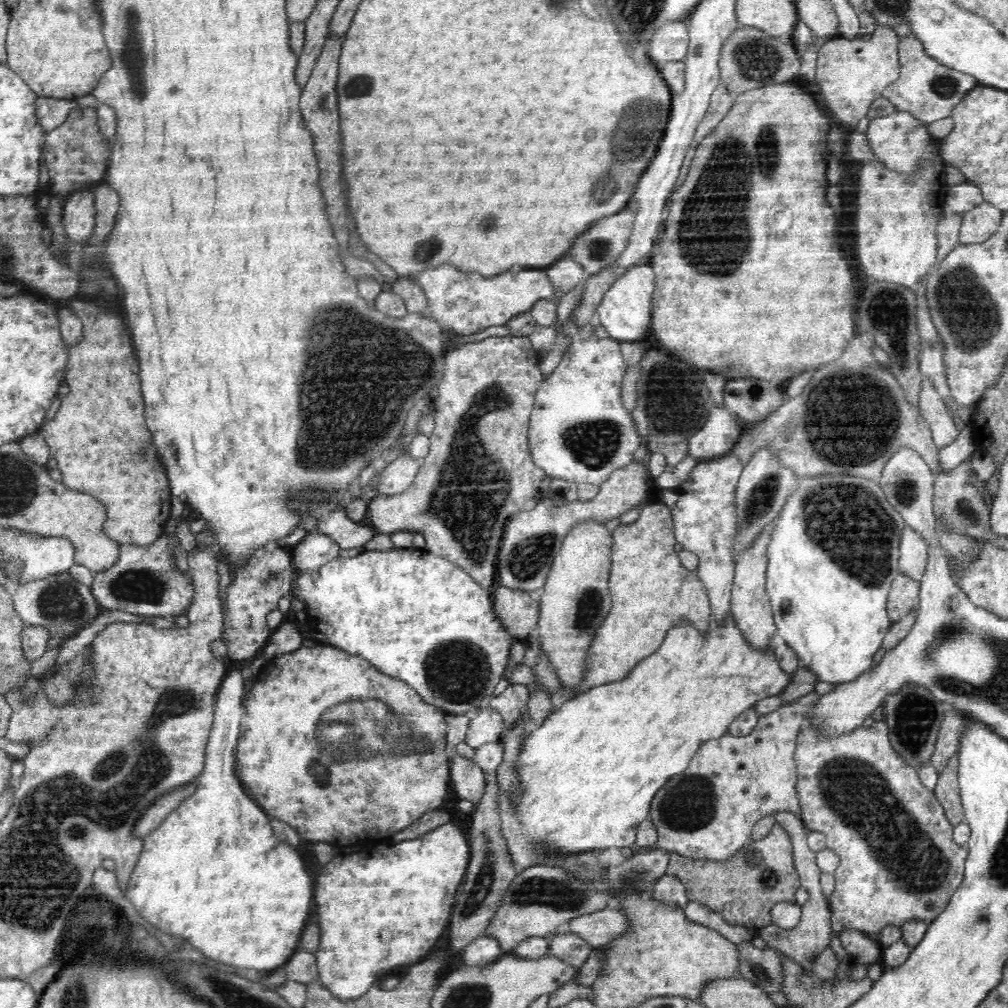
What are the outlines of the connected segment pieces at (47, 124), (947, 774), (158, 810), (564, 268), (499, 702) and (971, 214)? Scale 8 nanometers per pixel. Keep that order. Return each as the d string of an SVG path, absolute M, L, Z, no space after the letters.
M36 98L36 115L45 134L57 129L69 118L69 114L78 106L77 100L61 98Z
M956 754L952 756L946 768L939 771L938 784L934 790L935 797L945 810L945 815L954 826L965 820L958 784L958 771L959 760Z
M197 783L186 785L184 789L174 790L173 793L166 794L160 801L155 802L154 806L149 806L135 824L134 835L143 838L143 836L158 828L165 816L173 811L180 802L194 794L196 788Z
M569 252L564 254L560 260L553 262L553 265L545 271L552 284L556 286L556 303L572 288L581 285L587 277L582 265L571 260Z
M507 684L494 695L494 698L488 699L488 706L497 710L503 718L503 728L510 730L518 726L520 722L527 722L530 716L528 710L528 696L530 691L525 684Z
M982 202L962 215L959 244L970 245L984 242L999 227L1003 211L989 202Z

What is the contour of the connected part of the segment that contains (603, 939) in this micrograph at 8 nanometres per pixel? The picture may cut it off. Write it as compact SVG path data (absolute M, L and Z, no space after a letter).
M609 907L596 913L586 913L569 922L570 932L581 936L593 948L608 944L618 935L625 933L629 922L625 912Z

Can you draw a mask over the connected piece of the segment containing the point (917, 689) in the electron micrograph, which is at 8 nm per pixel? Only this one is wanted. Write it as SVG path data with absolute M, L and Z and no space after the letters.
M908 682L908 684L902 685L902 688L898 688L896 694L884 696L882 706L884 720L890 730L889 741L893 745L893 749L901 755L902 759L906 760L906 763L910 764L910 767L914 767L916 770L931 763L944 715L946 712L954 710L948 702L940 704L940 700L936 700L937 697L926 690L925 686Z

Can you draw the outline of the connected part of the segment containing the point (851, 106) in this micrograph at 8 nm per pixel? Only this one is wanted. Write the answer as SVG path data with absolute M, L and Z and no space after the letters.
M878 25L868 41L837 36L818 49L815 80L830 112L838 120L846 122L846 126L856 127L858 121L866 116L873 102L882 97L883 90L901 76L898 58L900 42L901 38L893 28Z

